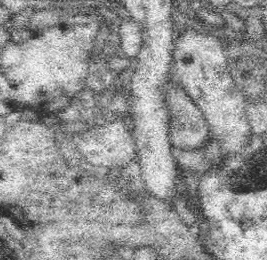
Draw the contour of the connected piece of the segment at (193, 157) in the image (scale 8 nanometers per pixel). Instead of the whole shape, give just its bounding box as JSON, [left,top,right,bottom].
[172,139,224,178]

